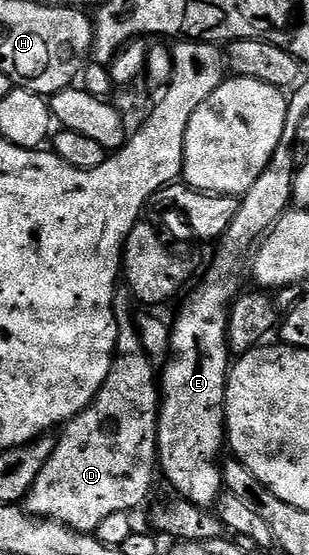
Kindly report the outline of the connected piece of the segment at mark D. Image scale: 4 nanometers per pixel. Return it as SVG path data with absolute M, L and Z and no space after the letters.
M121 285L118 286L116 293L113 295L113 312L115 313L115 317L117 318L117 340L115 341L115 353L113 354L113 360L111 361L111 373L107 373L107 381L103 381L103 385L99 389L99 393L93 398L91 401L91 405L86 411L80 411L74 419L69 420L68 423L64 424L63 430L60 432L62 433L61 436L56 436L54 445L53 445L53 452L51 453L51 457L47 457L47 465L43 465L43 469L39 473L39 477L35 477L35 485L31 485L31 489L29 490L29 494L25 496L23 500L23 507L24 510L28 511L31 515L36 515L39 519L54 519L56 523L65 523L71 529L75 529L76 531L83 531L86 533L93 533L96 532L97 526L99 525L99 521L104 521L107 516L111 513L119 513L120 511L127 511L132 512L134 510L133 507L137 507L140 505L141 502L144 501L145 498L149 495L149 490L153 487L153 471L155 475L155 468L158 466L157 461L157 413L159 410L159 379L158 376L155 374L155 363L154 360L149 358L148 353L143 349L143 343L141 338L137 333L137 325L135 322L135 310L133 311L133 307L135 308L135 300L132 295L129 294L129 288Z

